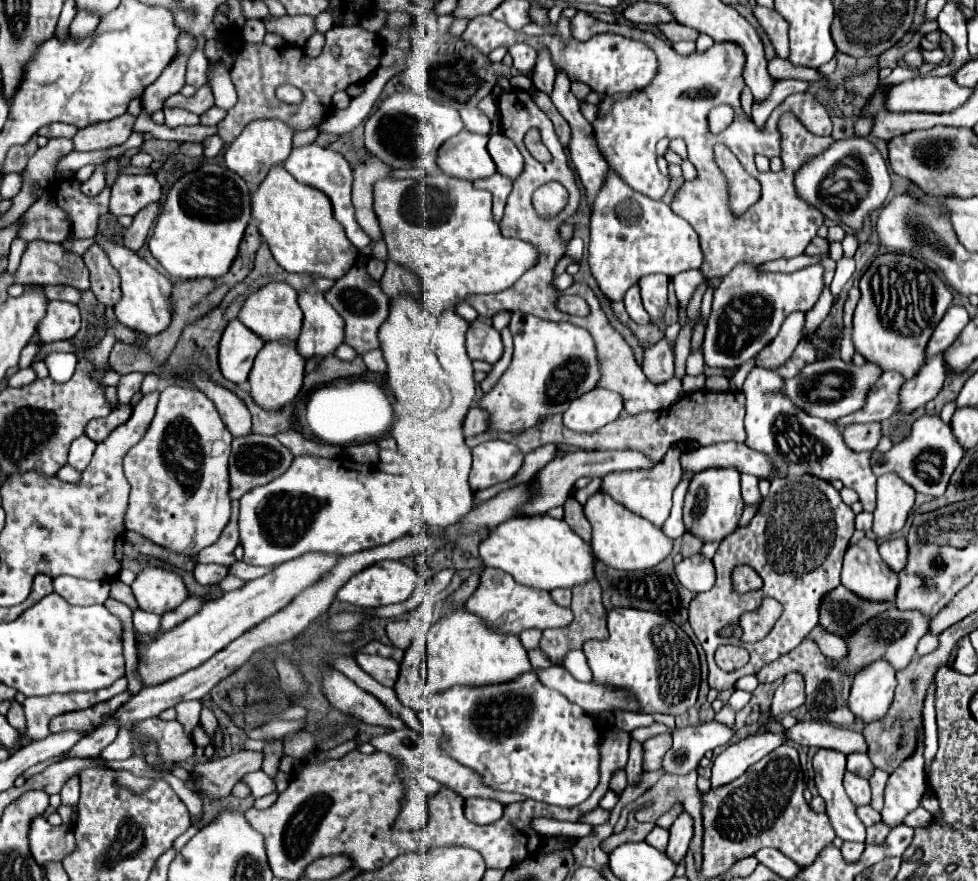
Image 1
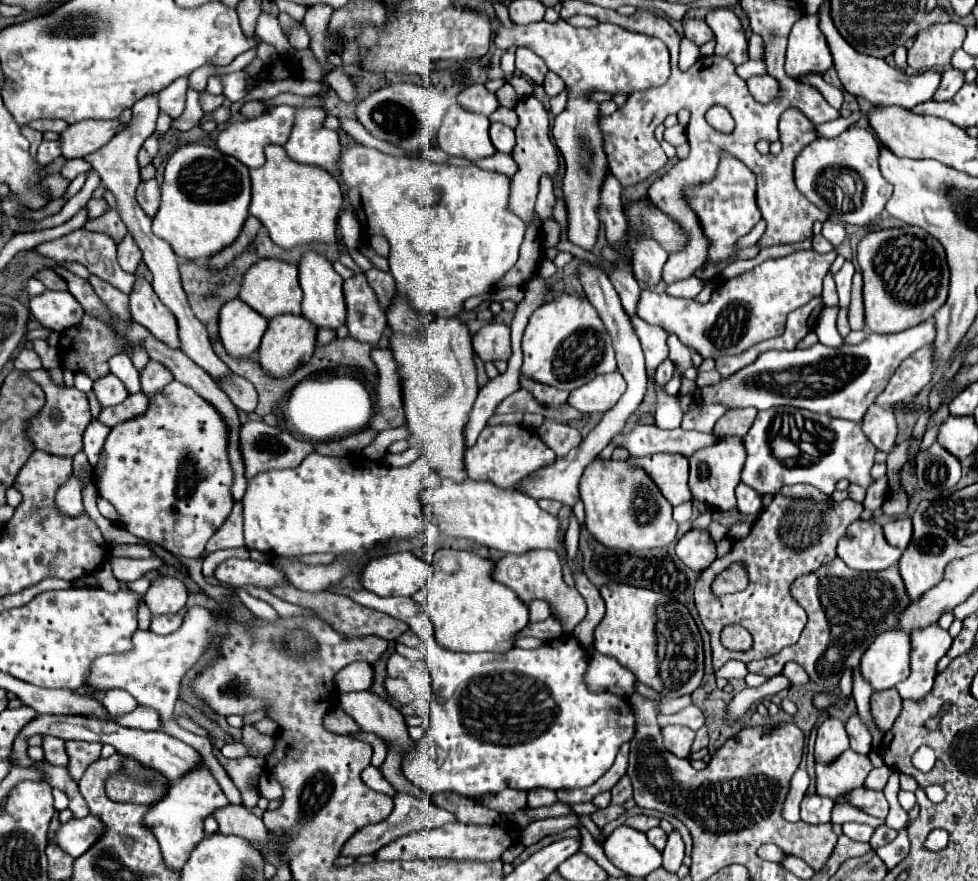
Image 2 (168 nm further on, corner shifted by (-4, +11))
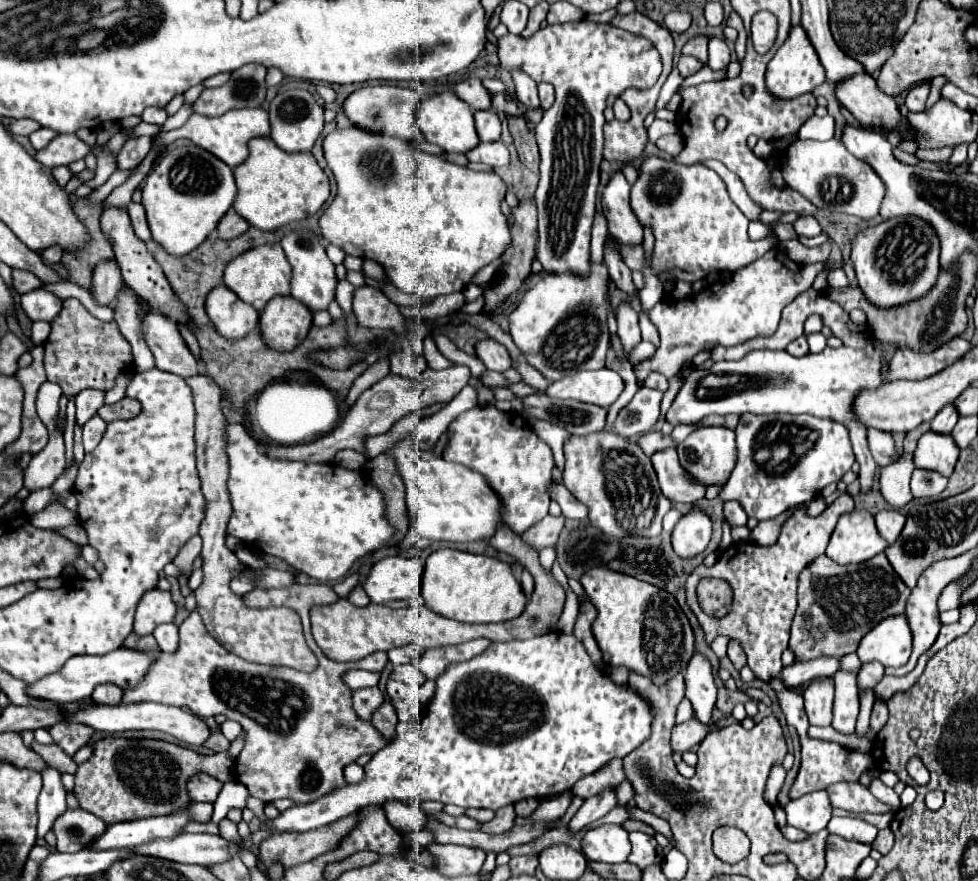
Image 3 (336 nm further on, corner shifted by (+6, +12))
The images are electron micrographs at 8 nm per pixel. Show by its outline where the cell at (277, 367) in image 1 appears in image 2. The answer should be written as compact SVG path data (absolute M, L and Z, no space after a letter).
M280 315L276 319L268 321L268 329L262 337L262 343L258 347L258 363L264 371L264 375L272 379L284 379L292 375L304 361L310 361L314 347L316 347L316 327L306 321L302 315Z

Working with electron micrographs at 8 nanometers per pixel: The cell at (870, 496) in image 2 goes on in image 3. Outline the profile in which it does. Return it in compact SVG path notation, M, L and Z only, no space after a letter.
M870 340L866 350L854 350L848 346L840 348L824 348L820 354L808 354L796 358L784 350L754 350L736 362L714 362L714 366L706 370L694 370L680 392L676 394L666 420L676 424L700 424L704 416L710 414L812 414L818 418L830 418L834 422L842 422L850 430L850 440L854 446L856 462L860 464L860 484L862 492L868 492L874 476L876 462L868 450L866 428L854 418L852 400L856 390L876 388L882 382L880 368L884 364L884 354L890 358L894 354L894 346L882 346L878 340Z

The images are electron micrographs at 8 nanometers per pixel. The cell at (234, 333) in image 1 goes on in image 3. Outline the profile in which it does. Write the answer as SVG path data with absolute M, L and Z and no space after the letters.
M224 284L212 288L206 296L206 312L224 338L244 338L258 326L260 316Z

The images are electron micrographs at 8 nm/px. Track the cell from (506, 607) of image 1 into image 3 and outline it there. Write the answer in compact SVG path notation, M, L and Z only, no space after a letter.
M548 514L546 518L542 518L542 522L536 522L530 530L526 530L522 534L522 538L530 546L534 546L536 550L540 550L542 546L554 546L562 526L564 526L564 516L550 516Z

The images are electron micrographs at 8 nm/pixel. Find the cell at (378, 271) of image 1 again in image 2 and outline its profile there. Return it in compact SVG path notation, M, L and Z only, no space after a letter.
M370 269L370 271L366 271L366 275L368 275L368 283L370 283L372 289L376 291L382 307L388 309L390 299L392 299L392 295L394 295L394 291L396 291L396 283L394 283L392 273L380 271L380 269Z

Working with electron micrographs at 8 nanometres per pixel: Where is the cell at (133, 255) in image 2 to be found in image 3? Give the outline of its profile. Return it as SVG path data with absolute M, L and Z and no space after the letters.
M108 260L108 262L100 262L98 268L94 270L94 280L92 280L92 298L100 304L100 306L110 306L116 300L116 294L122 288L122 274L120 268L116 264L116 260Z

